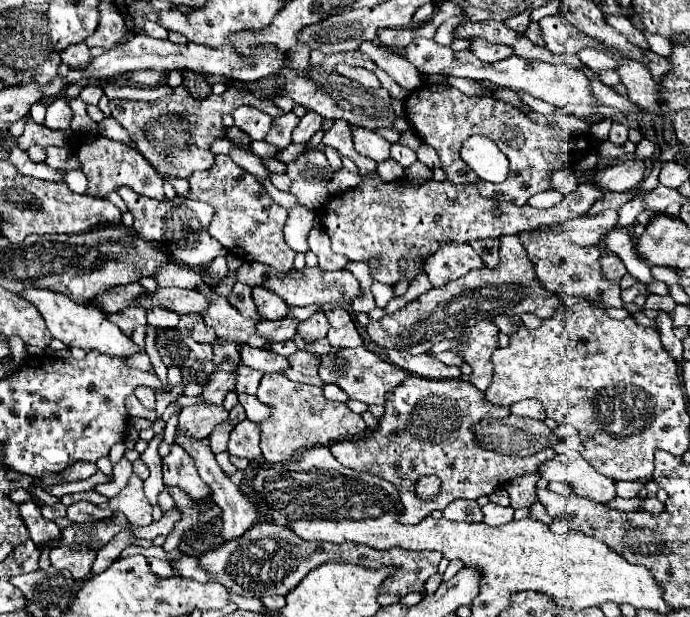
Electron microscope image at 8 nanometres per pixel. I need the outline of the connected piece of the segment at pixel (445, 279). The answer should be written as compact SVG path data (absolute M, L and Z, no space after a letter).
M446 242L442 244L424 264L428 280L432 286L444 286L460 276L466 276L470 270L482 268L480 256L472 250L470 244Z

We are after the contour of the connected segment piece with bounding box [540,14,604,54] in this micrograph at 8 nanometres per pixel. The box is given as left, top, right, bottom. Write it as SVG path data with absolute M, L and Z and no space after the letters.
M546 16L540 20L542 40L546 48L554 54L576 54L582 48L598 48L604 50L596 40L580 34L566 18L562 16Z

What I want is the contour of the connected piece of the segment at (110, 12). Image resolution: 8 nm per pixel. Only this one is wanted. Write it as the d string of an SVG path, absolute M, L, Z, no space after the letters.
M100 3L100 24L96 28L96 32L86 38L88 48L92 46L100 46L104 50L110 50L114 44L118 44L124 36L124 32L128 31L127 23L124 22L124 16L120 14L120 10L112 3Z

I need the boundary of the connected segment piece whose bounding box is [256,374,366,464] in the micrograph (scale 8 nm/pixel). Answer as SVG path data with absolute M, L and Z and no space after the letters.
M264 374L256 396L274 408L274 416L266 422L260 422L260 448L262 456L270 464L290 460L312 446L330 446L338 440L350 440L366 430L362 416L352 412L346 404L330 402L324 398L322 388L292 382L282 374Z

